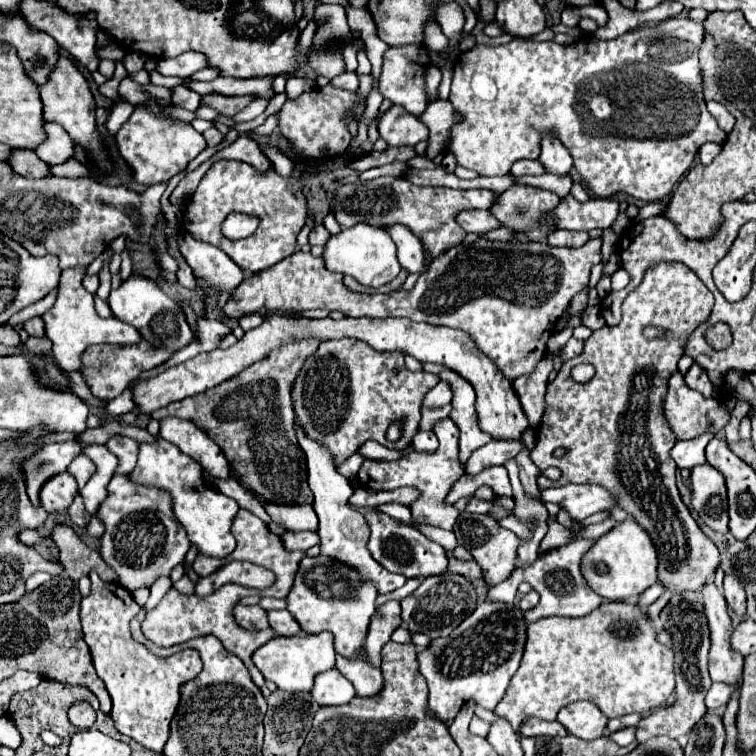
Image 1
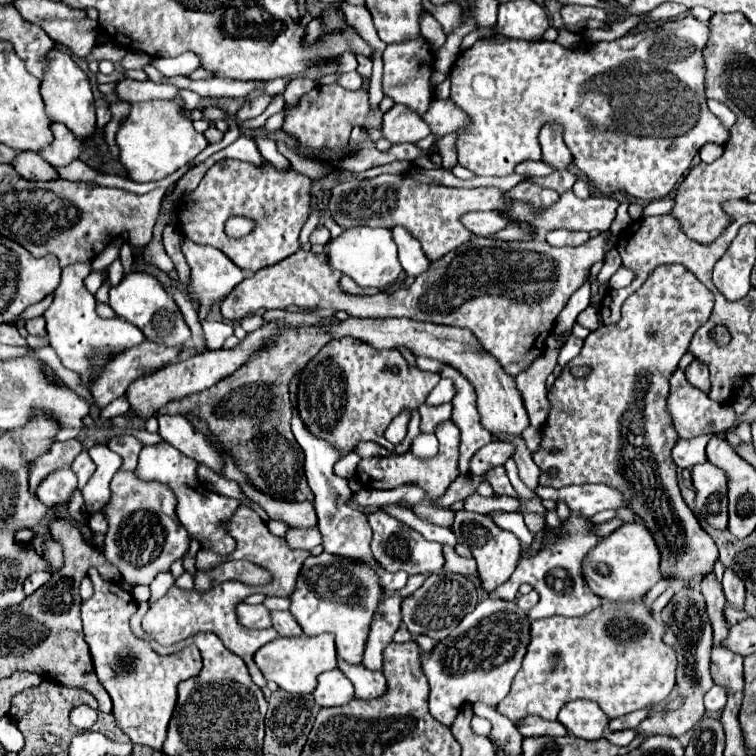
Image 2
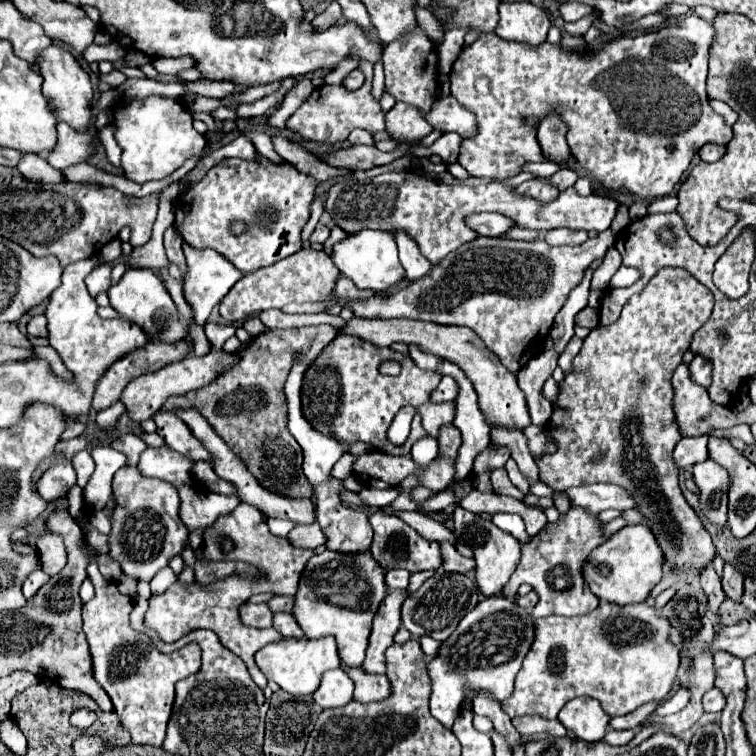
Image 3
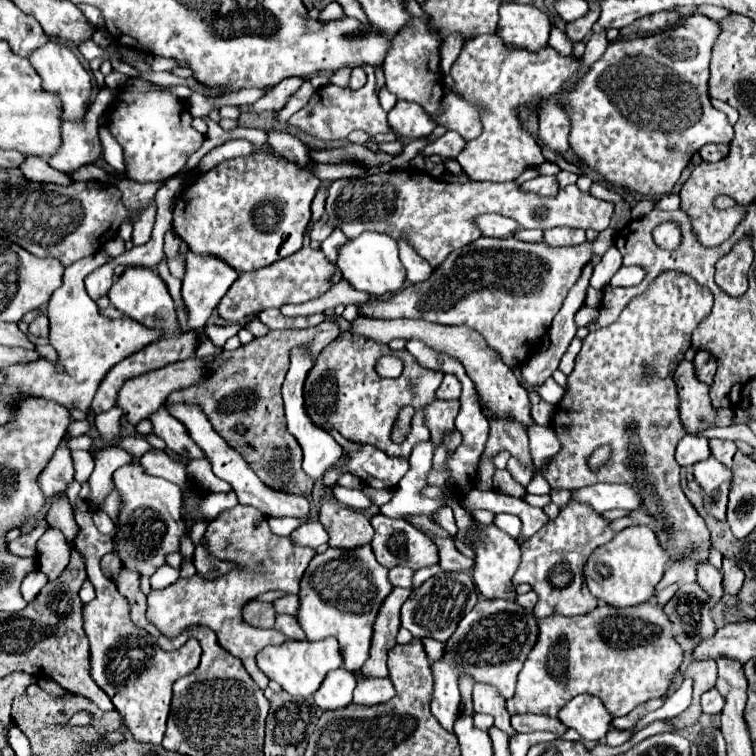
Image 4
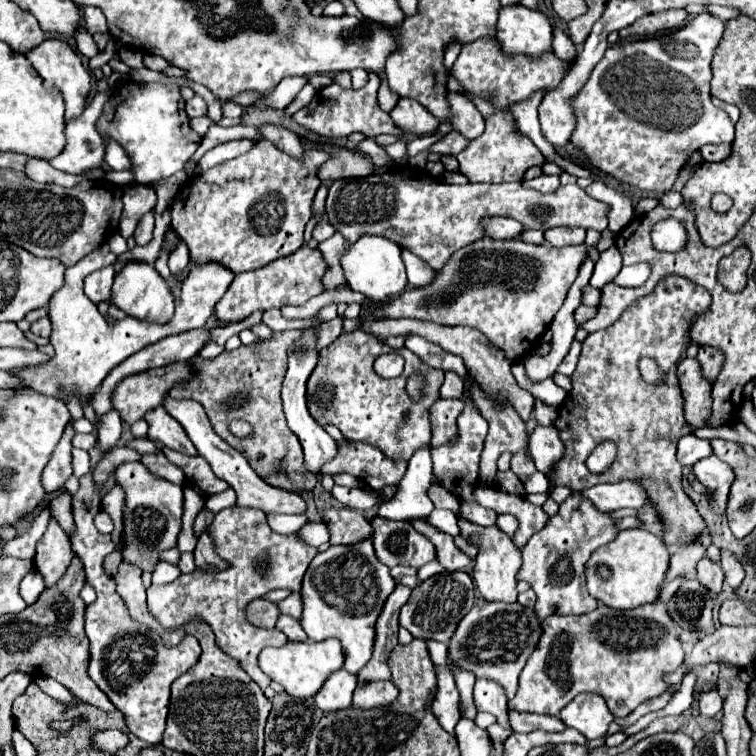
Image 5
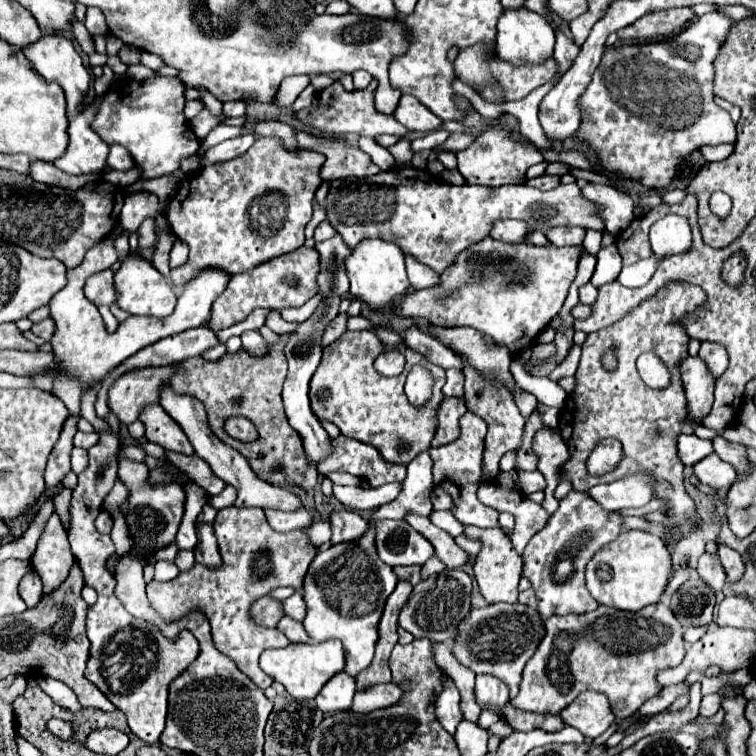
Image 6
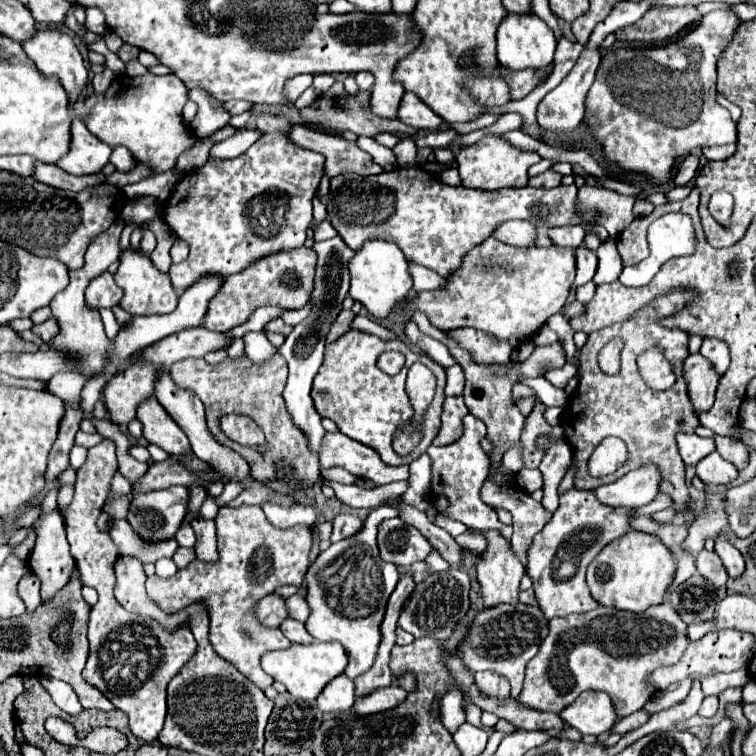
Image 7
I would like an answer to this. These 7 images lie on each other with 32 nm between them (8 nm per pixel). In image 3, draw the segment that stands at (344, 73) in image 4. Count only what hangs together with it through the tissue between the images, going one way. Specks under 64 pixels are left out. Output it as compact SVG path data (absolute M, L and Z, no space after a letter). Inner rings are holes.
M347 58L343 60L334 71L330 72L325 77L325 84L328 85L342 85L344 78L358 67L358 62Z

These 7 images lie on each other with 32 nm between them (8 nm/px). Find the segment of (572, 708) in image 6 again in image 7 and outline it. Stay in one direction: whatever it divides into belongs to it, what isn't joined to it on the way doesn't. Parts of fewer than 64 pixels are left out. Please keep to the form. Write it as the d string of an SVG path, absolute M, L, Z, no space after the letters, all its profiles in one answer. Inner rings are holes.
M582 692L570 706L560 712L562 720L580 730L582 734L600 736L608 732L616 722L618 714L614 712L614 704L606 692Z

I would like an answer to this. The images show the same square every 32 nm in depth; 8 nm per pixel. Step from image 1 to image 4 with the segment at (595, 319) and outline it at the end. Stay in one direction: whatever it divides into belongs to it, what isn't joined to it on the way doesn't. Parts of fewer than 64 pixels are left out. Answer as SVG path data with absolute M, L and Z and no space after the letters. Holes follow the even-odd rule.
M583 306L575 315L575 322L578 327L586 327L593 322L598 315L598 309Z

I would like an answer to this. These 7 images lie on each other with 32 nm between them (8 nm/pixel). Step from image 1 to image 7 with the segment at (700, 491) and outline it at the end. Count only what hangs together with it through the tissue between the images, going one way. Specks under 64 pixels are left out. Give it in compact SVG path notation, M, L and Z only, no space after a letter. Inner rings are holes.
M710 452L696 466L696 474L706 484L730 484L738 478L738 470L732 462L724 460L718 452Z

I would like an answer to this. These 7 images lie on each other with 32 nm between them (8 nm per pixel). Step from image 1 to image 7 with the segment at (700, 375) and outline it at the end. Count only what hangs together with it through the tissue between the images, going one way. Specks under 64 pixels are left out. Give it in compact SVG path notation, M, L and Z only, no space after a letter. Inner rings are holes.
M706 338L706 340L702 342L700 354L706 356L706 358L714 364L716 372L724 374L724 372L728 370L728 364L730 364L730 350L728 350L726 342L722 342L722 340L718 340L718 338Z

